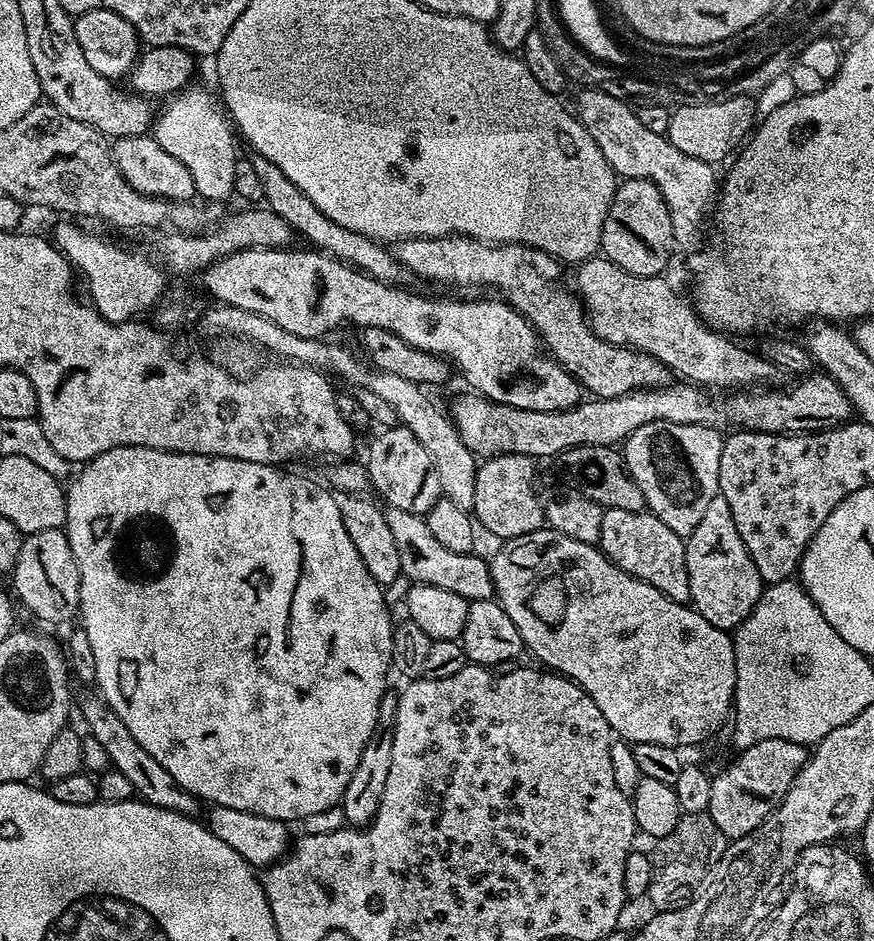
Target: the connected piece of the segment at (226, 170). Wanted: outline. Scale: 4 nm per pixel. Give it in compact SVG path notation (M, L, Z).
M188 86L183 91L175 93L167 101L169 103L164 109L159 109L154 120L154 138L170 158L178 158L186 170L190 170L190 178L194 178L196 196L204 202L224 202L224 199L236 188L236 140L237 133L226 115L225 109L219 103L212 101L208 92L200 88Z

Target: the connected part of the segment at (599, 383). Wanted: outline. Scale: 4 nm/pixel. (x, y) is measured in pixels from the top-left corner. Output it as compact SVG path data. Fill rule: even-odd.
M415 236L409 240L401 240L395 245L394 257L399 262L401 269L405 273L413 272L420 280L429 280L432 284L457 284L460 288L493 288L493 293L499 294L505 304L509 304L514 310L518 310L518 314L522 314L525 318L530 321L534 326L534 330L540 335L540 339L547 351L551 355L556 357L556 360L562 367L564 367L572 376L575 376L577 380L580 381L581 385L585 389L588 388L592 391L591 395L596 398L603 398L609 400L615 396L625 396L628 392L638 392L641 390L649 389L661 389L669 383L670 369L667 365L653 358L650 354L646 352L638 352L635 348L629 348L627 346L621 346L619 344L611 344L606 342L602 338L598 338L598 334L594 334L594 330L588 325L586 319L586 313L584 311L583 303L579 296L576 295L575 291L571 287L564 288L564 284L560 281L560 268L562 268L561 261L557 260L556 257L546 254L540 248L531 248L525 244L489 244L482 240L475 240L469 236L439 236L438 238L426 238L425 236Z

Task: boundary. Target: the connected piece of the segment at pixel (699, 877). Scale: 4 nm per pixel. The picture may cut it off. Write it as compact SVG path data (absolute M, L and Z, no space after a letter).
M707 811L681 815L678 826L674 826L670 834L655 841L656 849L650 852L652 873L646 897L647 903L652 903L653 909L662 912L689 904L694 889L709 879L712 869L716 867L728 846L729 841L722 834L722 830L714 826L714 818L710 818Z

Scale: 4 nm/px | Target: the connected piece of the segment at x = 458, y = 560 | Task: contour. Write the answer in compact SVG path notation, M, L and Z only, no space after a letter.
M389 507L386 512L390 534L394 534L394 542L398 542L398 562L401 573L409 576L412 584L429 584L442 586L442 590L454 590L454 594L462 594L467 600L493 599L492 569L489 561L477 554L455 553L442 546L434 534L430 532L424 516L415 516L397 508Z

